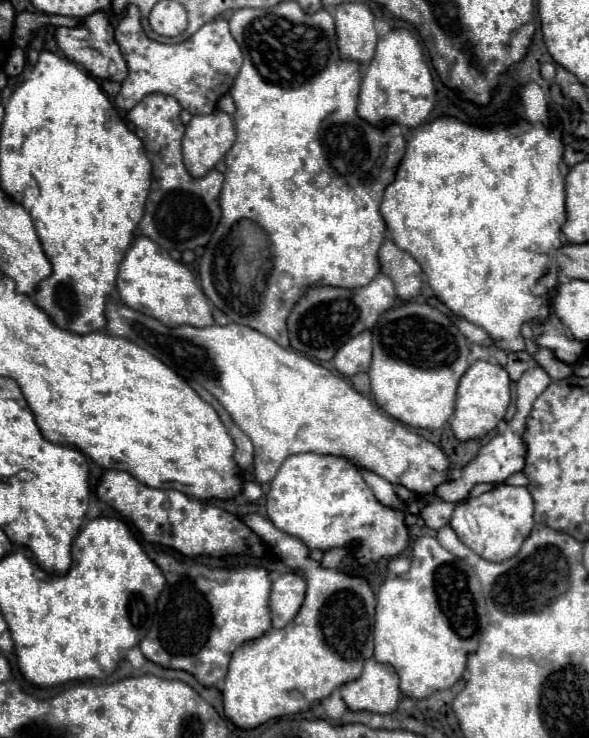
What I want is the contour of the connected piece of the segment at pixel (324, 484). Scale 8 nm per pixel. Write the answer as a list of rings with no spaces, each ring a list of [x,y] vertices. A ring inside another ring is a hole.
[[[299,453],[291,455],[285,459],[285,463],[279,467],[277,475],[273,477],[269,491],[267,491],[267,515],[273,521],[273,525],[289,535],[295,535],[297,539],[303,539],[309,549],[333,549],[333,547],[343,547],[347,543],[359,541],[361,547],[355,553],[359,563],[371,563],[381,557],[395,557],[399,555],[407,543],[409,543],[409,533],[403,523],[403,515],[399,511],[387,511],[377,499],[373,499],[373,491],[363,483],[363,477],[359,471],[353,467],[343,457],[337,455],[319,455],[319,453]]]

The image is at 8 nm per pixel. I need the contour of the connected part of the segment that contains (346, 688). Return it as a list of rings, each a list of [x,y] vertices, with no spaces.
[[[369,659],[363,667],[359,679],[341,685],[341,697],[353,711],[373,711],[373,713],[391,713],[395,711],[401,691],[399,677],[391,665],[377,663]]]

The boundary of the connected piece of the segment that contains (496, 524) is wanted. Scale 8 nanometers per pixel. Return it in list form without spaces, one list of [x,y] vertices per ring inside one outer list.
[[[499,483],[491,491],[479,497],[471,497],[465,503],[459,503],[453,511],[449,525],[457,533],[459,541],[463,541],[477,555],[481,555],[487,561],[501,563],[505,559],[511,559],[521,549],[521,543],[535,525],[533,497],[527,487],[513,487],[507,483]]]

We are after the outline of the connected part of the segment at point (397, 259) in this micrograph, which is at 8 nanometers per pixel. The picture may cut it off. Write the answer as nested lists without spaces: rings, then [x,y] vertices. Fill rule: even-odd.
[[[387,239],[379,249],[379,261],[381,271],[391,277],[391,281],[395,283],[395,291],[403,301],[419,295],[423,269],[407,251],[401,251],[391,239]]]

